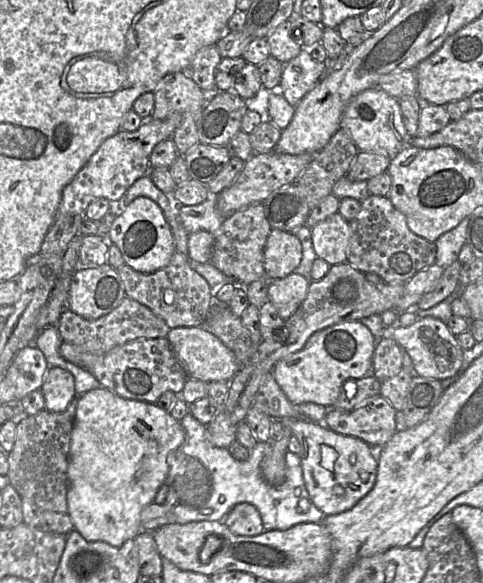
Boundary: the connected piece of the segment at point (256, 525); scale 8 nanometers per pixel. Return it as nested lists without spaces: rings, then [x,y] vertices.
[[[246,502],[232,507],[223,523],[232,533],[239,536],[256,536],[265,531],[258,509]]]

